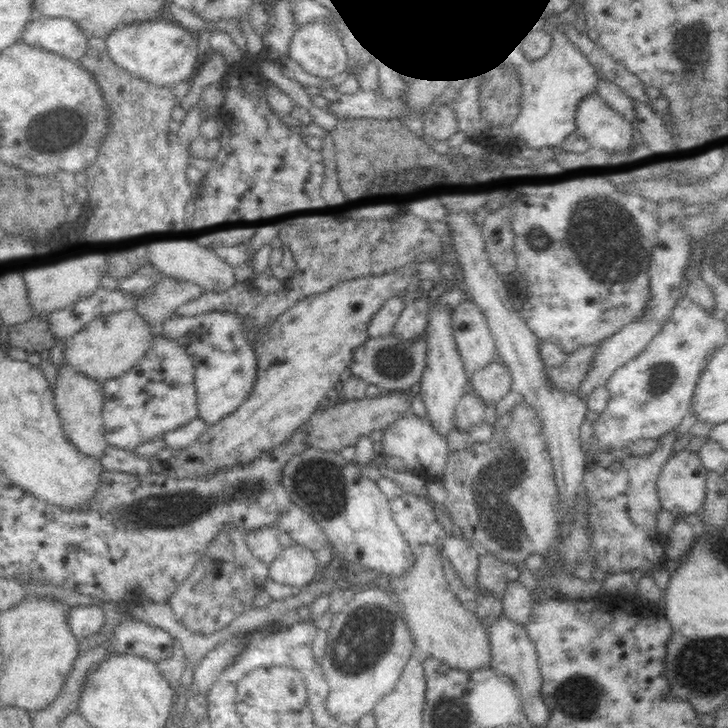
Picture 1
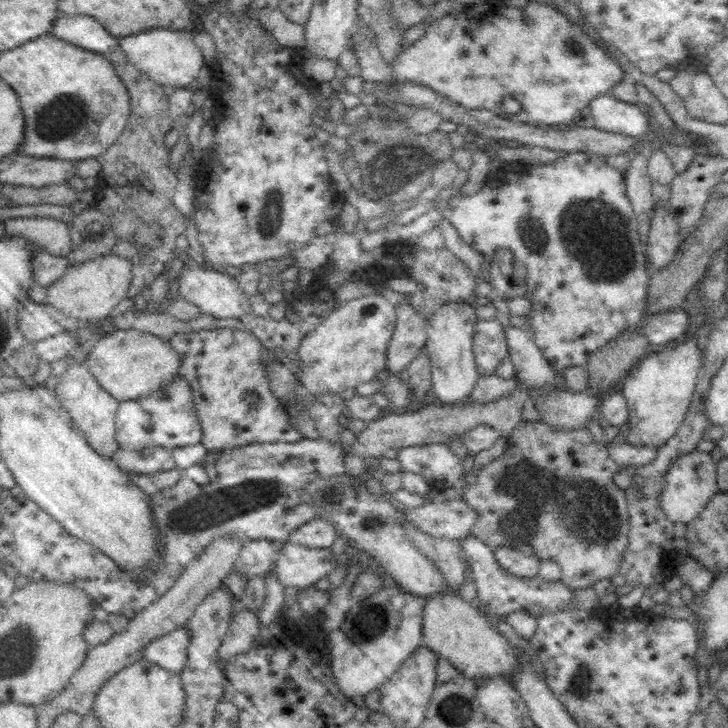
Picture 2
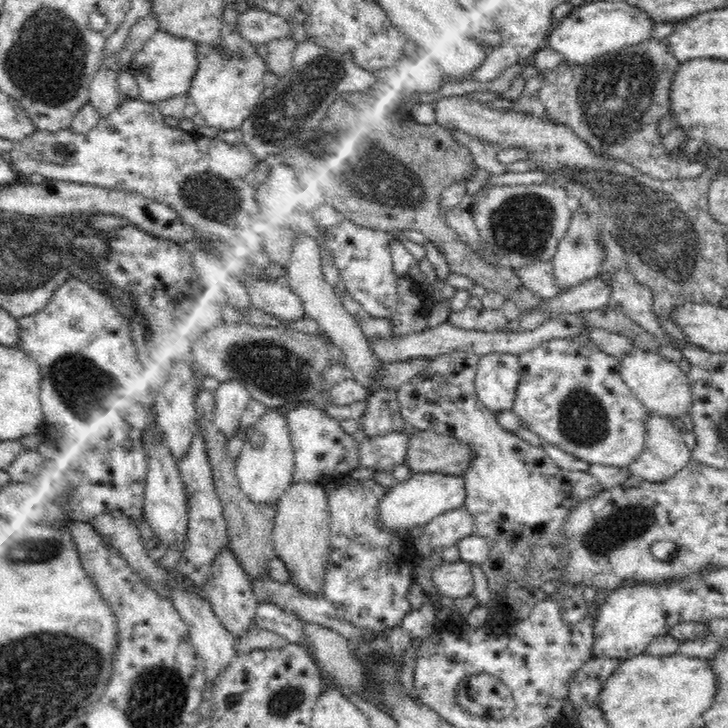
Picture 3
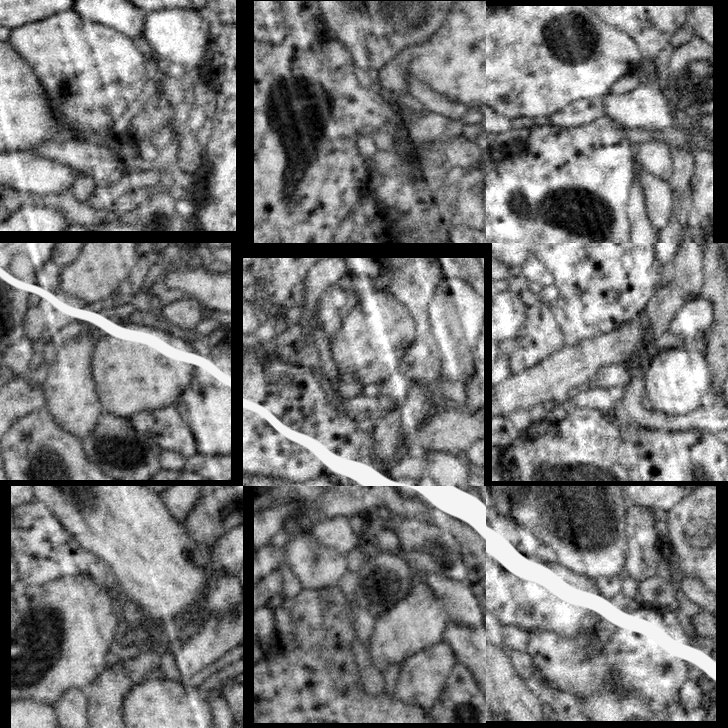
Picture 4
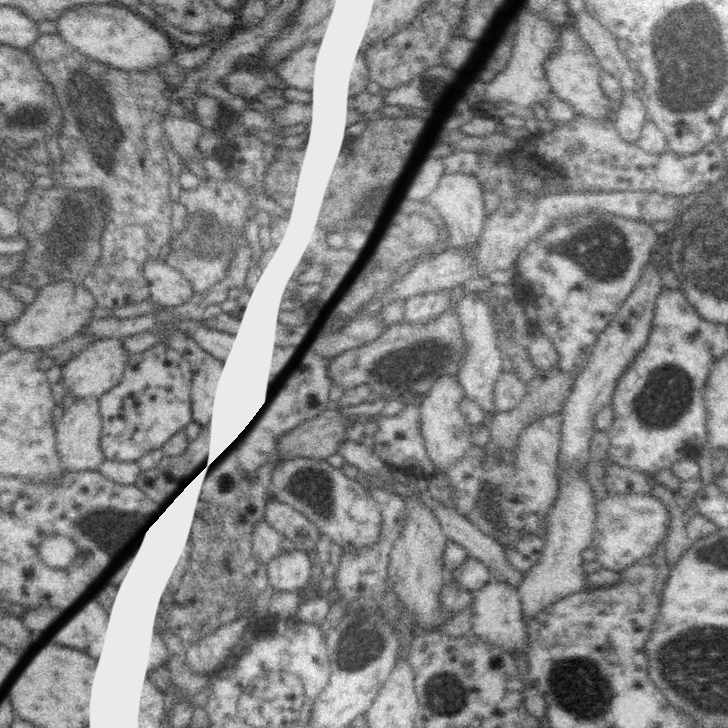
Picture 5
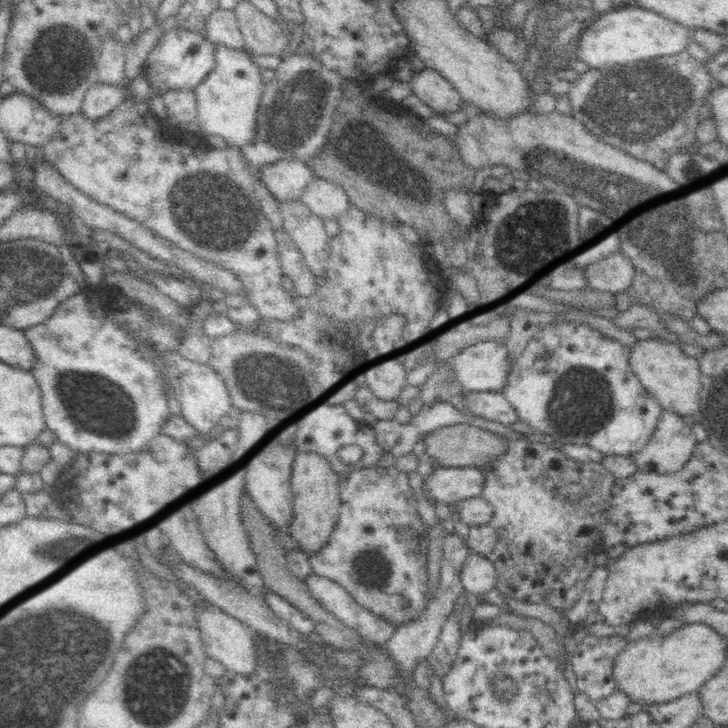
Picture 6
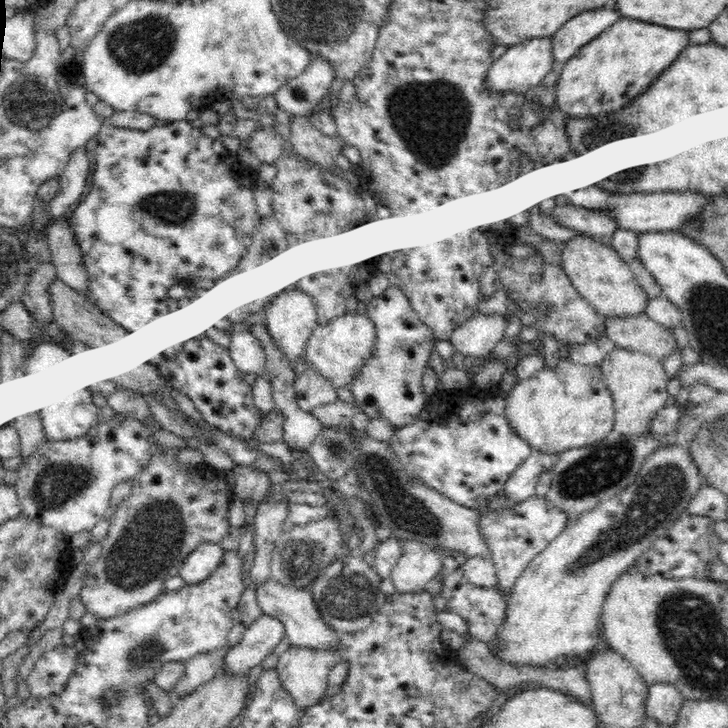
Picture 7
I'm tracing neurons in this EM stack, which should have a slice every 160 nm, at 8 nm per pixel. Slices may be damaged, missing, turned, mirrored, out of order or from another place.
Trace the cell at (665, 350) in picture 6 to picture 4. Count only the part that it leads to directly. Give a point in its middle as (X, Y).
(132, 371)

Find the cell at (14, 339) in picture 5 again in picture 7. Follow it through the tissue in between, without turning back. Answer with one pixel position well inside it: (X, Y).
(600, 276)

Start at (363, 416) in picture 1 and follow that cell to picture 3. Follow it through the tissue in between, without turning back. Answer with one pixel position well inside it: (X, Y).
(427, 453)

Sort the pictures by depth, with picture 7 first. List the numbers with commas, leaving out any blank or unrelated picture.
7, 4, 2, 1, 5, 3, 6

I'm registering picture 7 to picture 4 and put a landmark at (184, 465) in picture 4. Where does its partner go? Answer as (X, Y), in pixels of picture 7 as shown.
(533, 492)

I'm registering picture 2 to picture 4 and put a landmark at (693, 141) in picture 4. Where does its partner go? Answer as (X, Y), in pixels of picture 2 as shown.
(696, 158)

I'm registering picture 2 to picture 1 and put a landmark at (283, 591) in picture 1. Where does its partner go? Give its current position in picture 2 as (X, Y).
(278, 592)

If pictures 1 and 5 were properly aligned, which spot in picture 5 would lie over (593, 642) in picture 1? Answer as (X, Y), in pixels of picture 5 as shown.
(602, 632)

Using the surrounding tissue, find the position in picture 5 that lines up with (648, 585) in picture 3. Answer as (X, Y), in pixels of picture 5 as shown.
(72, 590)

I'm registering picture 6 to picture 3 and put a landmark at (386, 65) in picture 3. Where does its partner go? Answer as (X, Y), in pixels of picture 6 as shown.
(381, 70)

